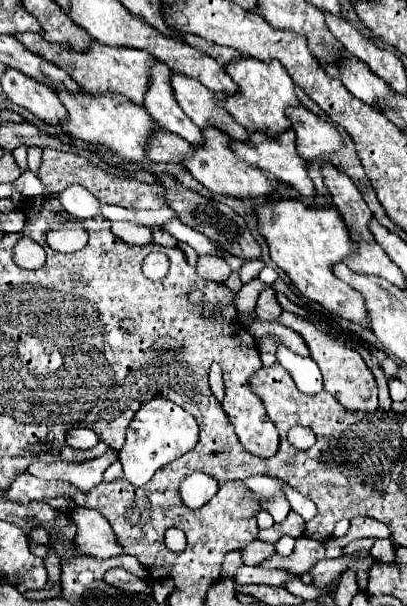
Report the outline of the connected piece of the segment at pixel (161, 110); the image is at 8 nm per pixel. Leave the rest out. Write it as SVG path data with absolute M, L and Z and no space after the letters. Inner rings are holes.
M156 62L150 68L150 84L144 96L144 108L150 116L154 116L154 120L190 144L200 144L204 140L200 128L176 104L174 94L170 92L170 68L166 68L162 62Z

